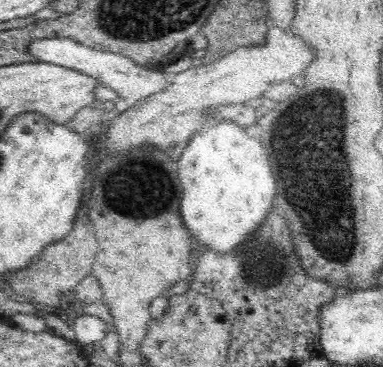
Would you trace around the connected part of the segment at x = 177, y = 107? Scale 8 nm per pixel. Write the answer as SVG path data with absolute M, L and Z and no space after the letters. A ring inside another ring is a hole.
M271 24L262 45L242 46L223 58L212 60L212 63L192 66L175 74L166 73L169 84L163 90L141 99L123 112L108 116L102 136L96 140L97 144L103 144L109 156L121 150L139 148L143 144L169 150L171 146L189 140L197 128L210 124L209 108L243 104L259 98L271 84L291 80L295 74L303 72L313 58L315 53L305 40L289 29L283 30Z

